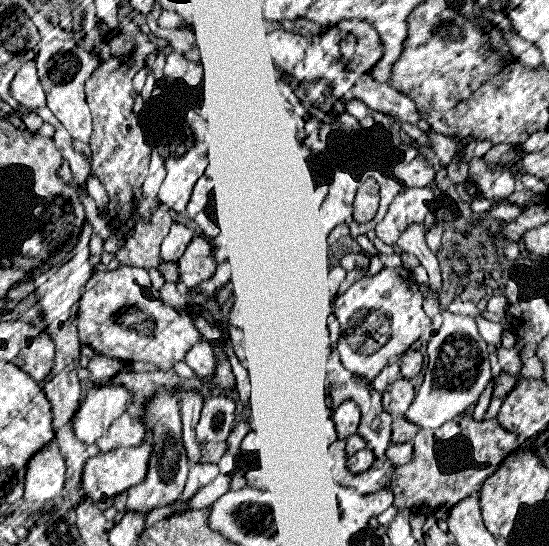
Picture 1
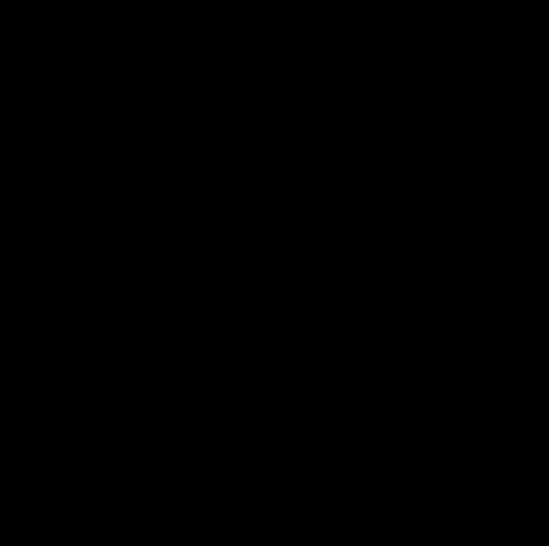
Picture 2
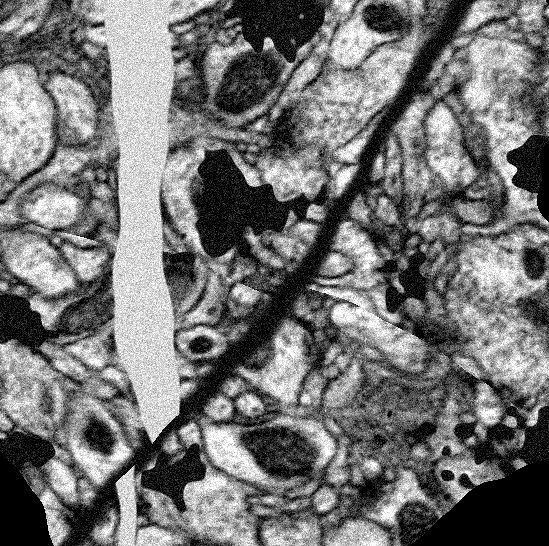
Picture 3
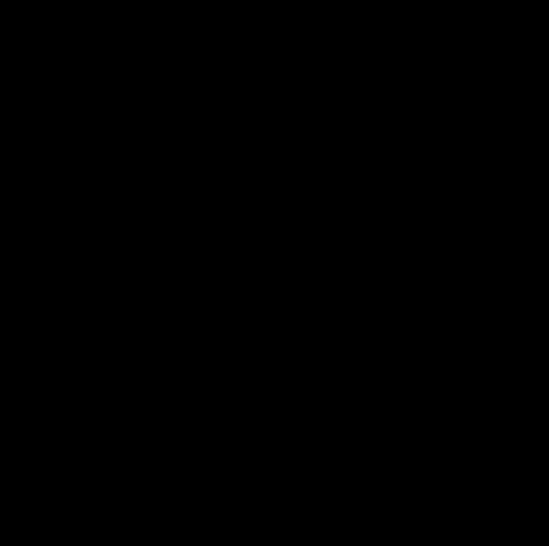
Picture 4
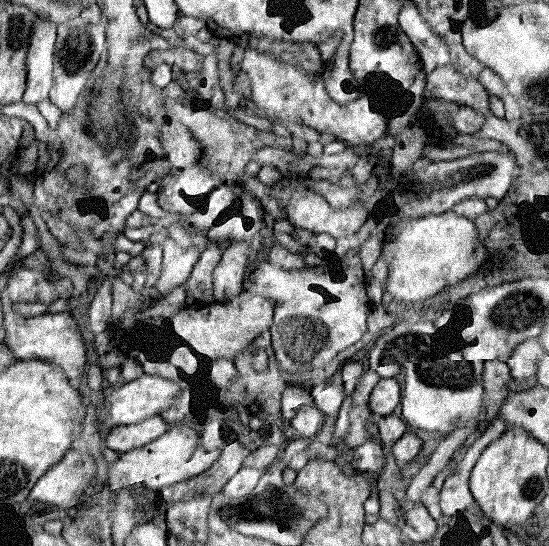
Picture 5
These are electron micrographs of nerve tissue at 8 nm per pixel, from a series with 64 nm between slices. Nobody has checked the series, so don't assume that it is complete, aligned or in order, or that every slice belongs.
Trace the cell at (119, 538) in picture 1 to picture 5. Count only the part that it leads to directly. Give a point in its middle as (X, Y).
(147, 543)

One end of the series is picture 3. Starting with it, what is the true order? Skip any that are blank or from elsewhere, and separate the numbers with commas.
3, 1, 5

